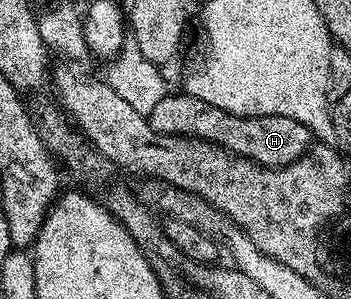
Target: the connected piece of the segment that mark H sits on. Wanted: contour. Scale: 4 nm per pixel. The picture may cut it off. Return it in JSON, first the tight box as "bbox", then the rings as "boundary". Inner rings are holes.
{"bbox":[149,90,312,168],"boundary":[[[184,90],[171,91],[160,100],[149,114],[152,130],[169,136],[190,136],[194,140],[207,140],[210,144],[220,146],[237,156],[248,158],[265,168],[283,168],[305,156],[312,147],[312,129],[304,126],[304,122],[296,122],[296,118],[283,116],[237,116],[228,110],[220,110],[220,106],[212,106],[208,102],[200,102],[200,98],[190,96]]]}

